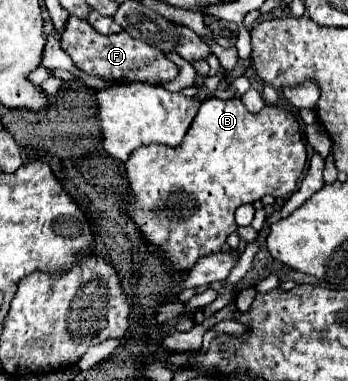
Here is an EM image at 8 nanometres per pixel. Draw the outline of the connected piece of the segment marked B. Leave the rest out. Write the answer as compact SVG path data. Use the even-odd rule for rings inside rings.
M209 97L201 101L199 113L195 115L191 129L179 147L169 147L167 151L165 145L147 145L131 153L127 161L127 179L129 191L133 193L133 203L125 203L123 209L139 225L145 239L167 253L175 269L191 269L201 257L219 253L227 235L237 231L233 213L239 205L255 203L263 195L273 195L279 199L289 197L299 185L305 163L305 139L299 119L291 109L281 105L265 105L259 113L251 113L239 97Z

